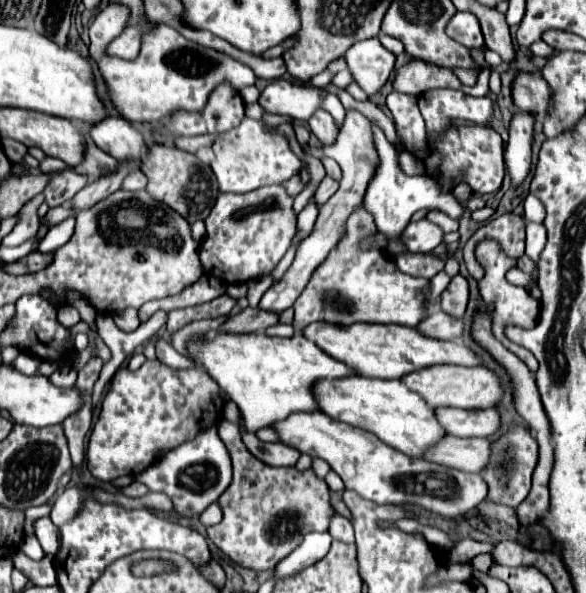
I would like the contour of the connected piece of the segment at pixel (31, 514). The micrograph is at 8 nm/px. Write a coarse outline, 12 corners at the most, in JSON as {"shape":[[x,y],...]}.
{"shape":[[49,505],[28,508],[25,511],[25,535],[34,534],[33,523],[49,516]]}

